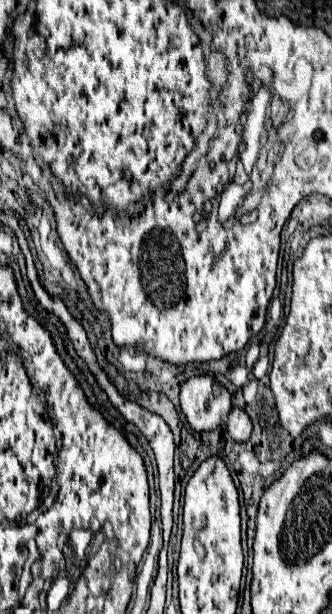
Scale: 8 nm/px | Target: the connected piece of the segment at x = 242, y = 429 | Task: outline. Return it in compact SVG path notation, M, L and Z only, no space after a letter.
M233 407L231 415L227 415L225 429L235 441L247 441L251 437L251 419L243 409Z

